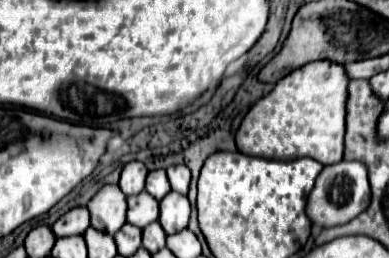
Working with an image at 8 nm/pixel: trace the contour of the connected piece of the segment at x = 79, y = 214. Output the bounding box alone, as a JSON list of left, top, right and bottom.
[51,207,89,237]

